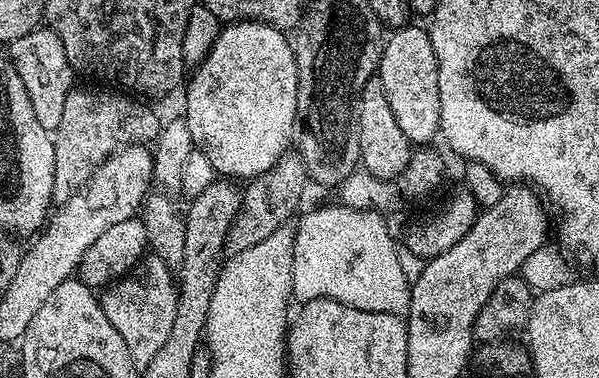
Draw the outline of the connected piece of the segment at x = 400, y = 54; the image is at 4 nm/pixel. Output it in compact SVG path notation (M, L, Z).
M407 23L395 28L385 38L382 58L378 60L376 76L384 83L384 95L388 95L388 107L400 125L400 131L415 146L427 144L429 137L437 138L440 130L440 91L438 90L438 64L436 51L432 51L432 39L425 28Z

